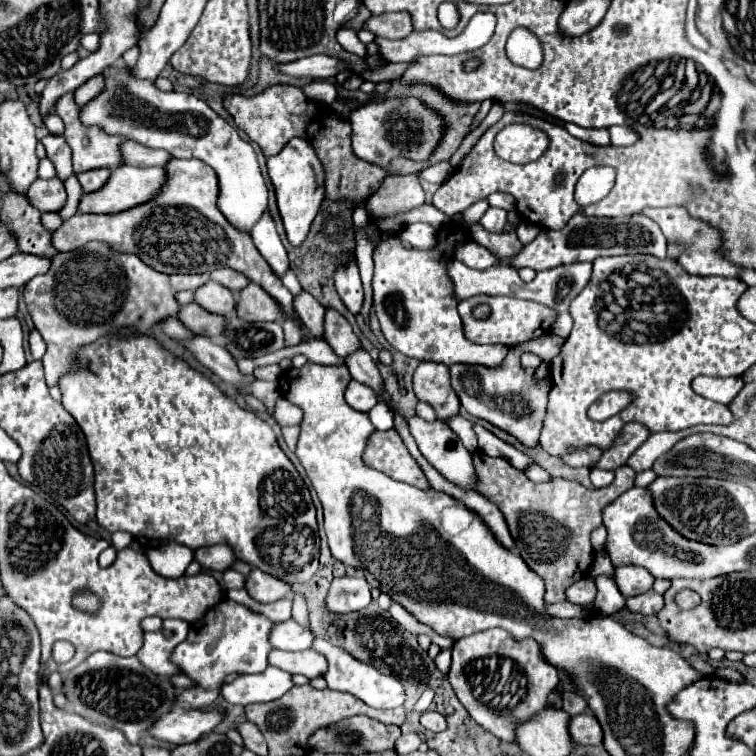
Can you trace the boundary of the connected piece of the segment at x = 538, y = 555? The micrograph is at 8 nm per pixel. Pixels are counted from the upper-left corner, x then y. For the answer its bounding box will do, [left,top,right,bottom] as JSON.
[472,451,634,603]

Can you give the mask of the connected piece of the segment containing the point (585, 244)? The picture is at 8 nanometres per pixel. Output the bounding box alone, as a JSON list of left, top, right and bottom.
[514,211,666,271]

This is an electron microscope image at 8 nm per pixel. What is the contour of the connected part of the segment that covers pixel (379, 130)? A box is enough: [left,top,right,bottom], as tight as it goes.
[350,97,446,167]

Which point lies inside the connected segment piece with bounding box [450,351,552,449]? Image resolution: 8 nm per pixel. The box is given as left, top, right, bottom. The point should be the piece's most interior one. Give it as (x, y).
(508, 396)

